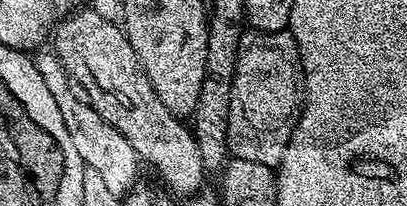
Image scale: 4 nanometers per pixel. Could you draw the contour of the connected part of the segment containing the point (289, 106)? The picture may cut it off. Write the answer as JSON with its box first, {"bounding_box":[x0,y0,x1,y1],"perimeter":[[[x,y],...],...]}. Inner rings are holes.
{"bounding_box":[227,29,305,167],"perimeter":[[[248,29],[239,41],[229,100],[227,148],[231,158],[278,167],[281,156],[303,114],[305,87],[297,40],[290,29],[261,32]]]}

